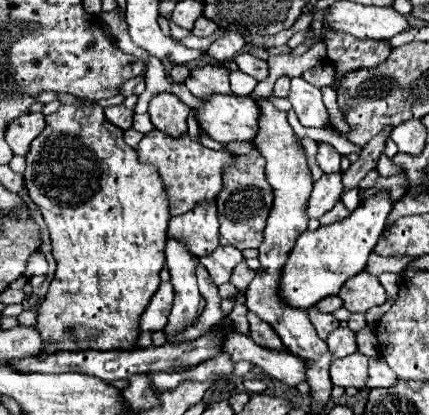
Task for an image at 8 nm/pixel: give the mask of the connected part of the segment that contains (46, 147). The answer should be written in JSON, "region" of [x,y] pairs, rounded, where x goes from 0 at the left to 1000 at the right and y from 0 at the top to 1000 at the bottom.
{"region":[[[198,243],[189,263],[142,253],[105,292],[105,316],[72,345],[58,407],[68,475],[100,513],[124,581],[124,619],[133,624],[114,706],[82,745],[86,778],[77,788],[105,827],[105,846],[91,860],[189,836],[226,846],[310,841],[324,817],[324,769],[375,682],[371,653],[385,639],[380,600],[399,518],[375,427],[366,427],[361,402],[319,388],[315,359],[287,340],[287,316],[254,296],[240,263],[221,248]]]}

